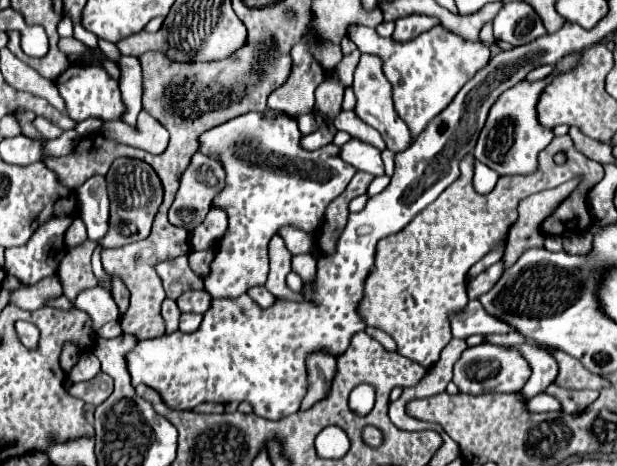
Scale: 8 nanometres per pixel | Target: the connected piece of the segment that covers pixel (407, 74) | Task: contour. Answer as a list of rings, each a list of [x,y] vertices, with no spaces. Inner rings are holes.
[[[352,25],[348,29],[348,39],[354,41],[360,53],[376,55],[382,59],[382,69],[394,91],[394,107],[398,115],[410,127],[412,137],[418,137],[430,119],[444,111],[456,93],[470,81],[488,61],[490,49],[480,41],[468,41],[442,25],[420,33],[418,37],[398,43],[392,37],[382,39],[370,27]]]

